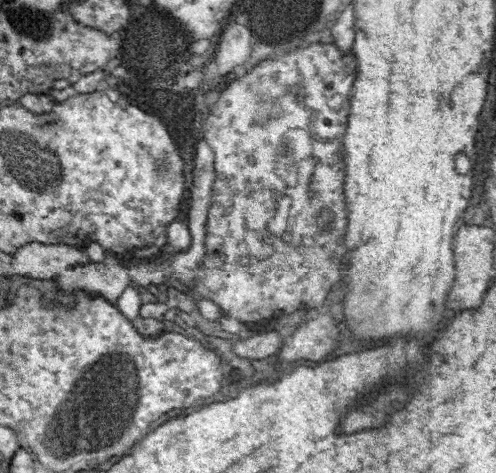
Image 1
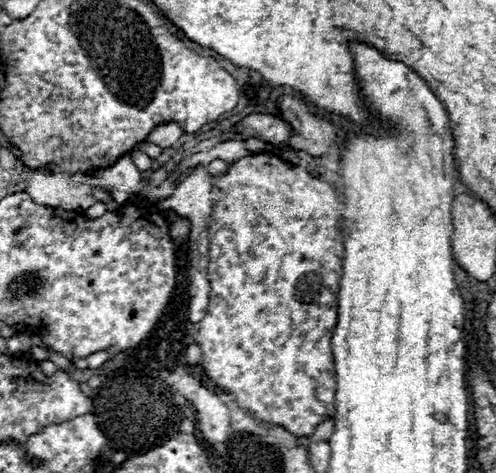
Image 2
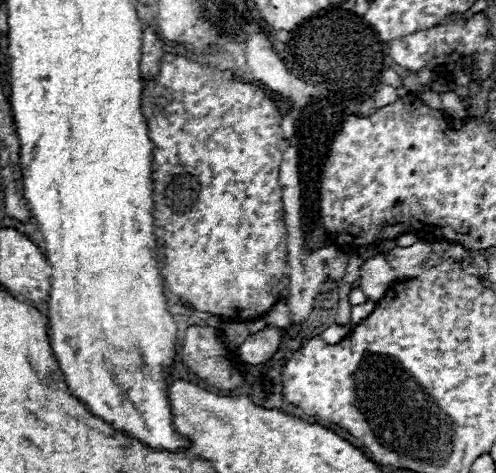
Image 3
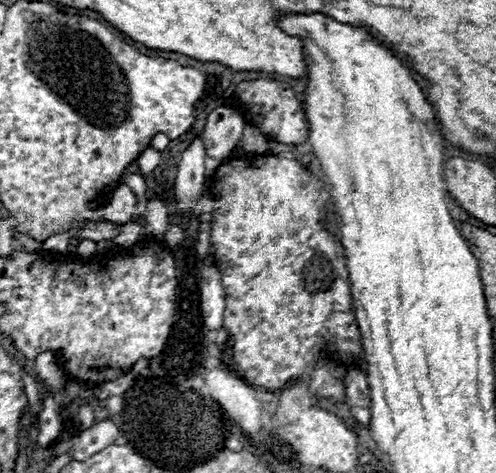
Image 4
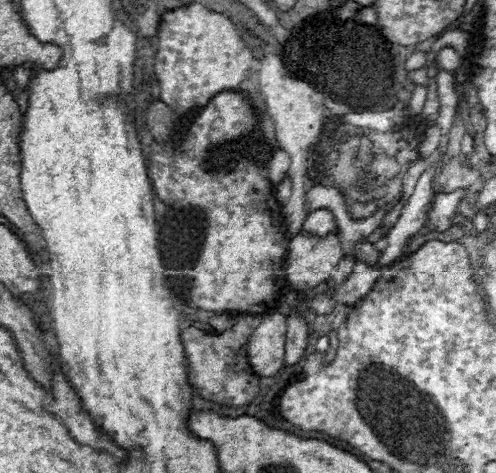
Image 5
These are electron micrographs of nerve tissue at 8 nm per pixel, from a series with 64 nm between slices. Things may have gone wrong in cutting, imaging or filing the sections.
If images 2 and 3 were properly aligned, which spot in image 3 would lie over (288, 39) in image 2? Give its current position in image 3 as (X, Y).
(232, 437)

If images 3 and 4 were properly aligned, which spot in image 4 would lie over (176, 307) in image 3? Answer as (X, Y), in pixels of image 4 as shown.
(314, 160)

